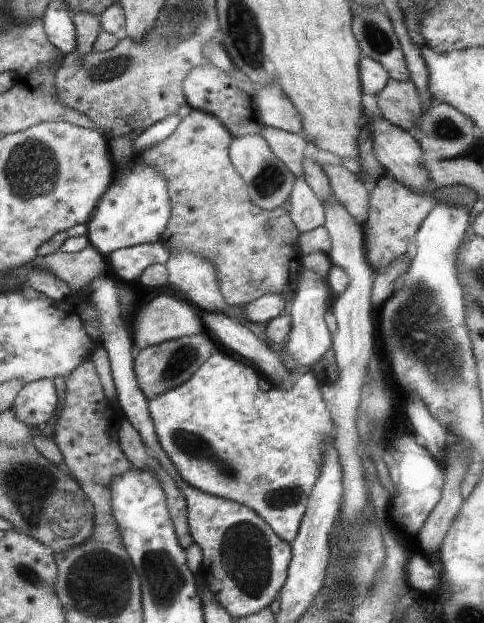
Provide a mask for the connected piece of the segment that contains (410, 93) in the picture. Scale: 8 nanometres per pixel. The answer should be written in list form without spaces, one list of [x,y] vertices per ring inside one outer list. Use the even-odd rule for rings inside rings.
[[[388,79],[384,88],[370,101],[394,126],[404,130],[417,128],[417,118],[423,111],[423,103],[410,79]]]

